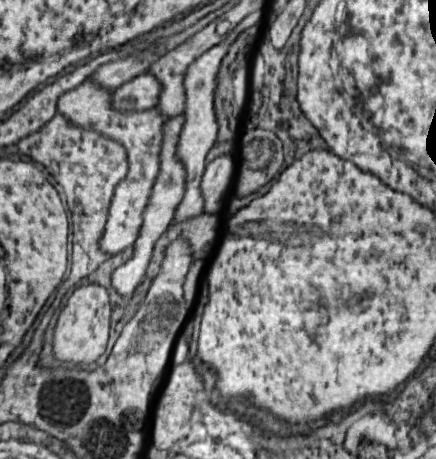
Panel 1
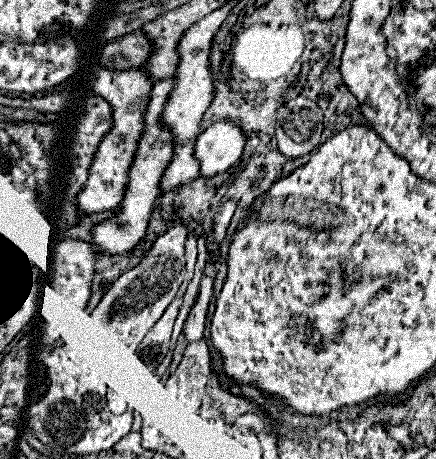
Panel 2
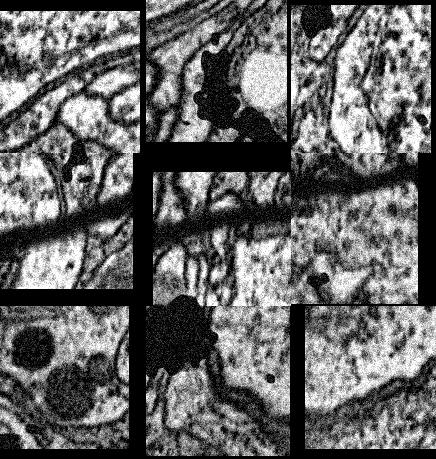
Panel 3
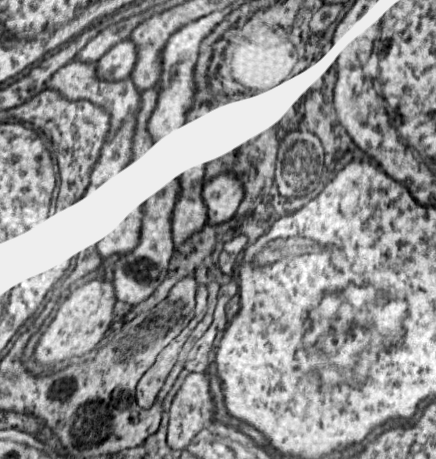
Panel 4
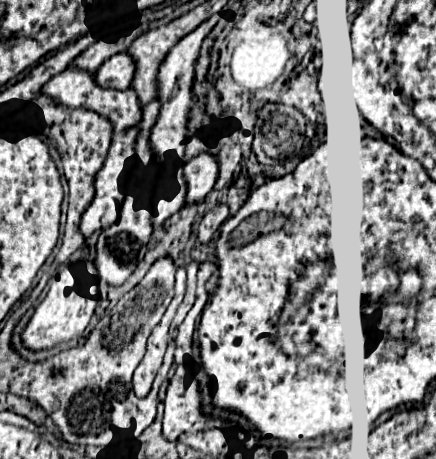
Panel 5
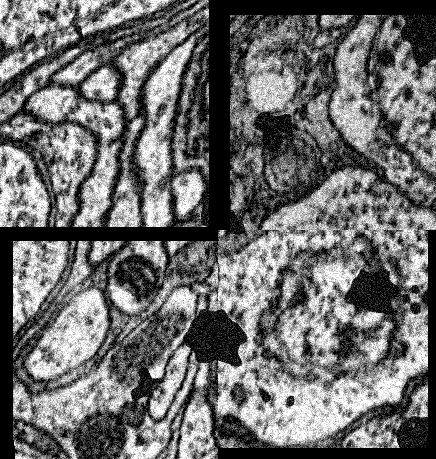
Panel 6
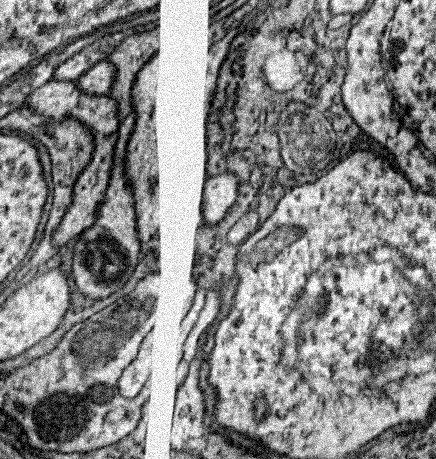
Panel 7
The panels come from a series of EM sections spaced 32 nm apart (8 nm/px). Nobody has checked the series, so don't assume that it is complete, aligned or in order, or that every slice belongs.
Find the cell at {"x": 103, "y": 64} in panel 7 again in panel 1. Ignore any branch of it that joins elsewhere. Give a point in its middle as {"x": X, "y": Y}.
{"x": 142, "y": 95}

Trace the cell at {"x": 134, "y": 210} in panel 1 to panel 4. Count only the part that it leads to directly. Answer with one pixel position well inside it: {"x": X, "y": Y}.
{"x": 81, "y": 82}

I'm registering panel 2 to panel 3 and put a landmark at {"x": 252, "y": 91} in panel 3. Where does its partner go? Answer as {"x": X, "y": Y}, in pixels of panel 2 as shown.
{"x": 248, "y": 65}

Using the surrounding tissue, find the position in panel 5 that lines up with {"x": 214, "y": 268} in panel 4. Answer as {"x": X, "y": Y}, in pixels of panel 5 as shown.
{"x": 193, "y": 242}

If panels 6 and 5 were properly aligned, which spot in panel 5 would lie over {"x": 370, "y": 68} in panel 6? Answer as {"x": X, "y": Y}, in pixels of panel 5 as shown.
{"x": 385, "y": 41}

